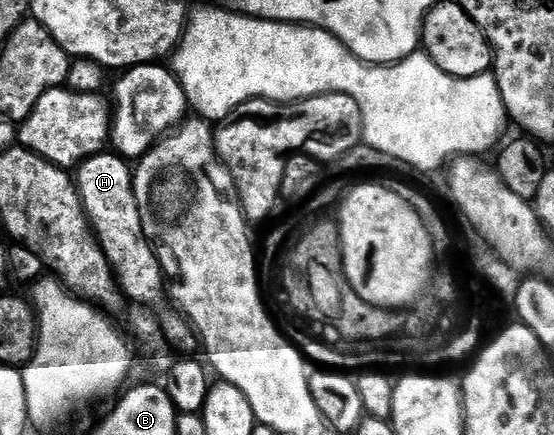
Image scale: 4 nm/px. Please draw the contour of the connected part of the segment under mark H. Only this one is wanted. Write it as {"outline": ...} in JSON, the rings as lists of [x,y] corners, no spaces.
{"outline":[[[95,153],[87,156],[76,167],[76,186],[82,207],[90,221],[95,238],[106,255],[110,269],[114,272],[117,286],[126,295],[139,295],[142,301],[163,290],[162,267],[154,256],[155,248],[142,233],[140,209],[134,196],[134,176],[132,167],[123,156],[117,153]]]}

